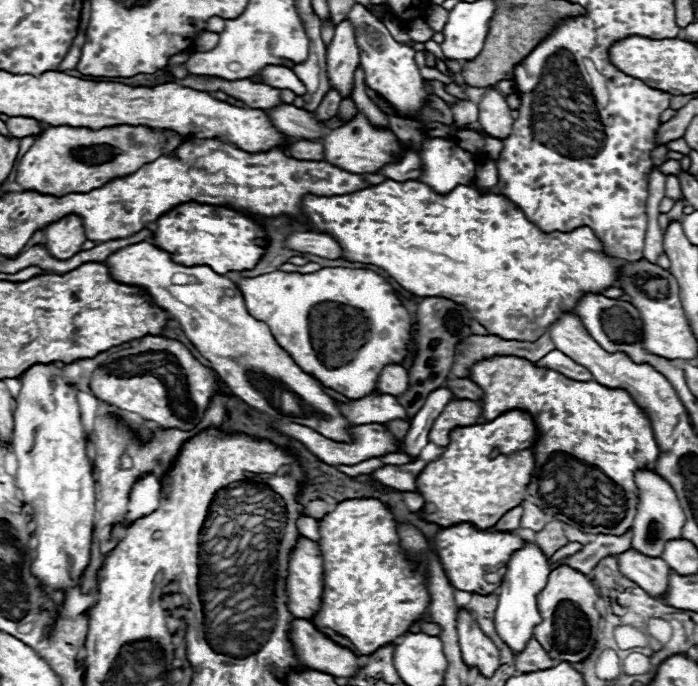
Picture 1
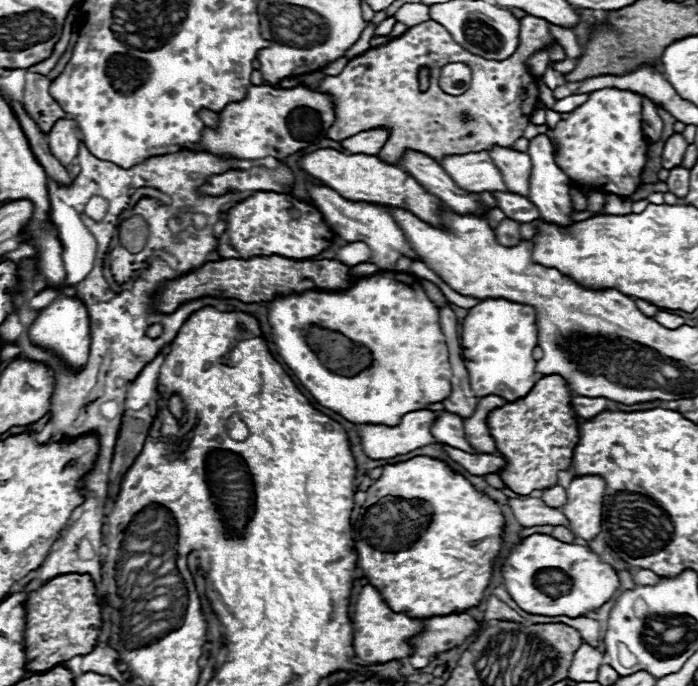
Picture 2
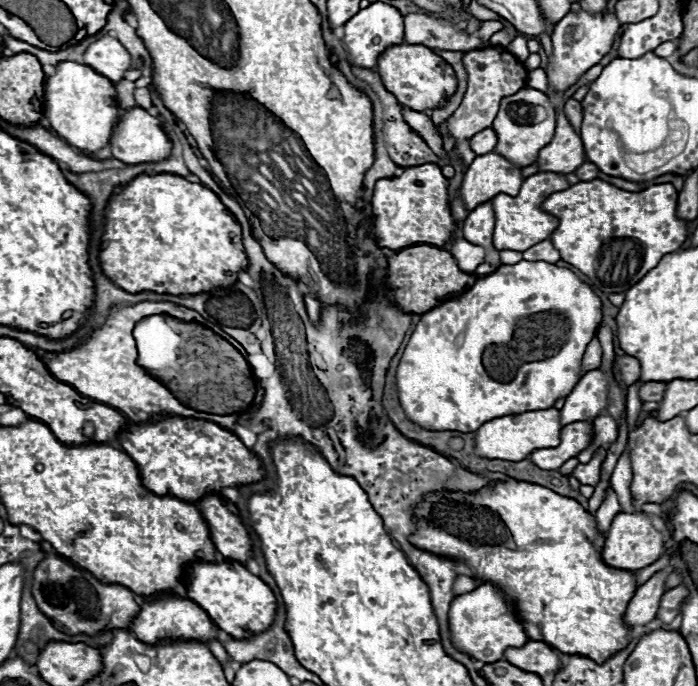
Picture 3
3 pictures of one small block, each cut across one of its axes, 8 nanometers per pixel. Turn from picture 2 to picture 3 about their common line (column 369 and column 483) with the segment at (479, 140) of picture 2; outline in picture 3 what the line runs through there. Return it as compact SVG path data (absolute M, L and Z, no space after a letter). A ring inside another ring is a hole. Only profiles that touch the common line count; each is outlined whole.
M492 46L486 50L476 50L476 52L466 52L464 54L464 68L468 72L468 88L464 92L462 104L458 110L446 120L446 130L452 132L458 144L458 152L462 156L464 164L472 162L472 150L468 148L468 136L474 136L476 132L482 132L484 128L492 126L492 120L498 114L500 100L506 96L516 94L520 88L526 86L528 70L524 64L520 64L518 58L514 58L506 48L502 46Z

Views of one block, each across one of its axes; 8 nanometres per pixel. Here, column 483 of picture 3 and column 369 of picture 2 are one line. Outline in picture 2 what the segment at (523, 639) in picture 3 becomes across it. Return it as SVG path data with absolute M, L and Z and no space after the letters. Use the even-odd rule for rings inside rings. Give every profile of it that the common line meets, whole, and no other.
M364 586L358 594L354 614L352 614L352 628L354 628L354 652L368 662L390 662L406 658L414 652L414 648L406 642L420 632L424 632L424 622L420 618L410 618L402 612L394 612L388 608L388 604L382 600L380 592L374 586Z

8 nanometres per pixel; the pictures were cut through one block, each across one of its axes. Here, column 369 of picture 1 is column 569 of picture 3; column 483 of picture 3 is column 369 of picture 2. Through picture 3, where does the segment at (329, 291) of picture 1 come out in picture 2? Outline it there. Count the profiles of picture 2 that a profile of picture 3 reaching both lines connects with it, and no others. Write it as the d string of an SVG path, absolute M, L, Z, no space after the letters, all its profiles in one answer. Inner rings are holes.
M376 272L346 292L310 290L294 296L276 296L270 306L270 324L278 354L324 408L354 424L398 424L406 412L428 408L450 394L450 362L438 314L440 310L426 296L414 274Z

